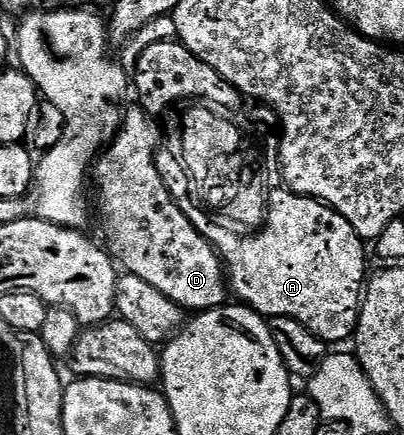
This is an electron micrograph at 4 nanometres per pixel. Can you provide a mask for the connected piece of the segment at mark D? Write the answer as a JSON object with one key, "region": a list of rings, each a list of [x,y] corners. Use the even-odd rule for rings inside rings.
{"region":[[[136,107],[124,109],[121,127],[116,129],[111,143],[95,164],[97,200],[101,203],[101,224],[105,227],[104,243],[114,261],[128,275],[143,278],[147,286],[155,286],[159,294],[167,294],[167,298],[171,298],[171,302],[175,302],[183,310],[196,314],[209,308],[220,308],[231,296],[226,265],[212,242],[188,220],[187,214],[168,192],[157,169],[161,132],[157,129],[156,122],[145,113],[148,111],[144,107]]]}

